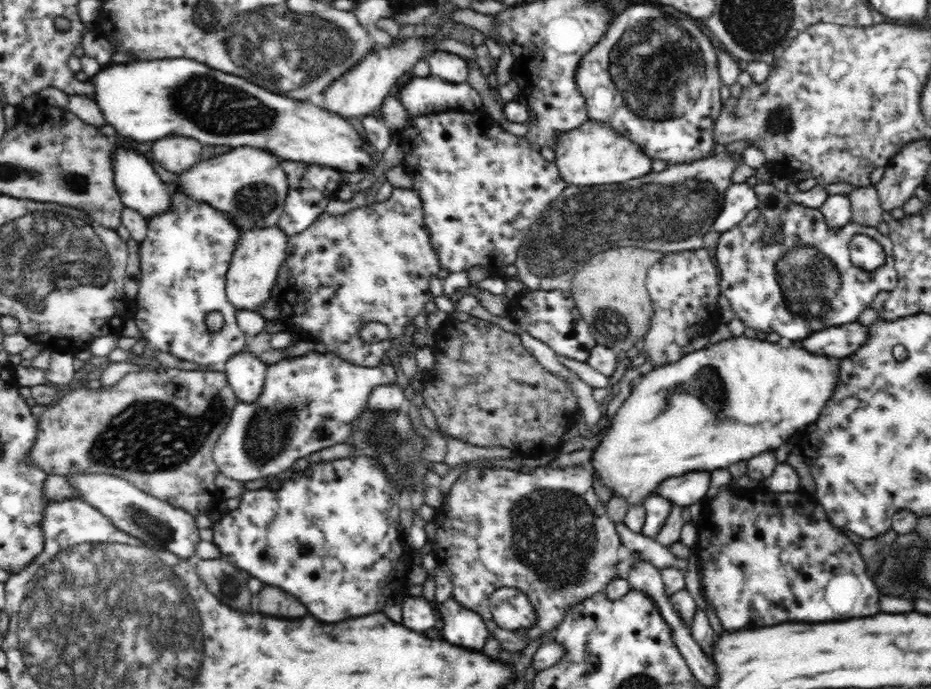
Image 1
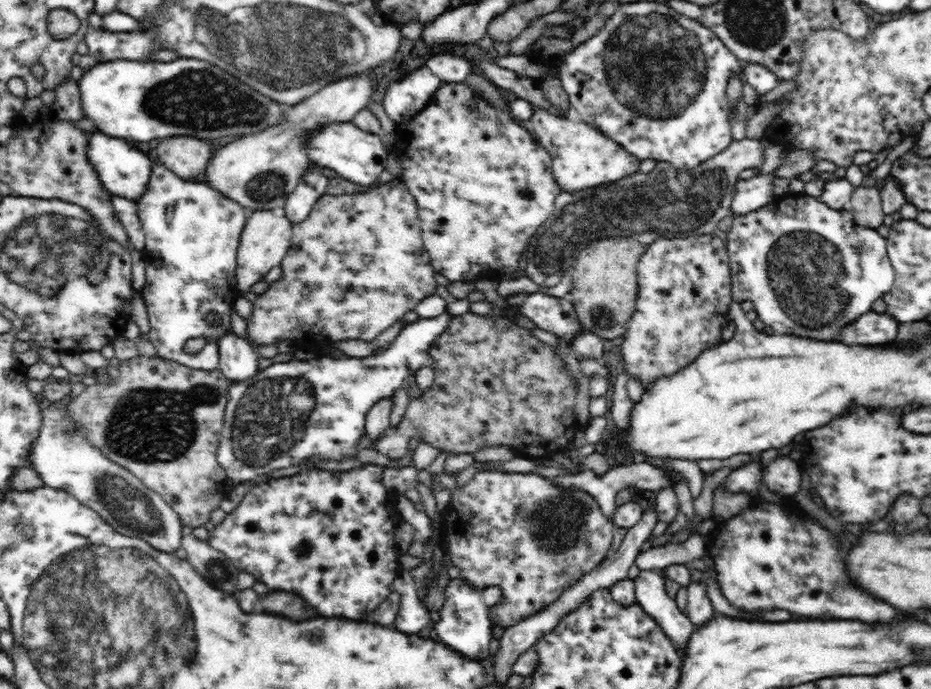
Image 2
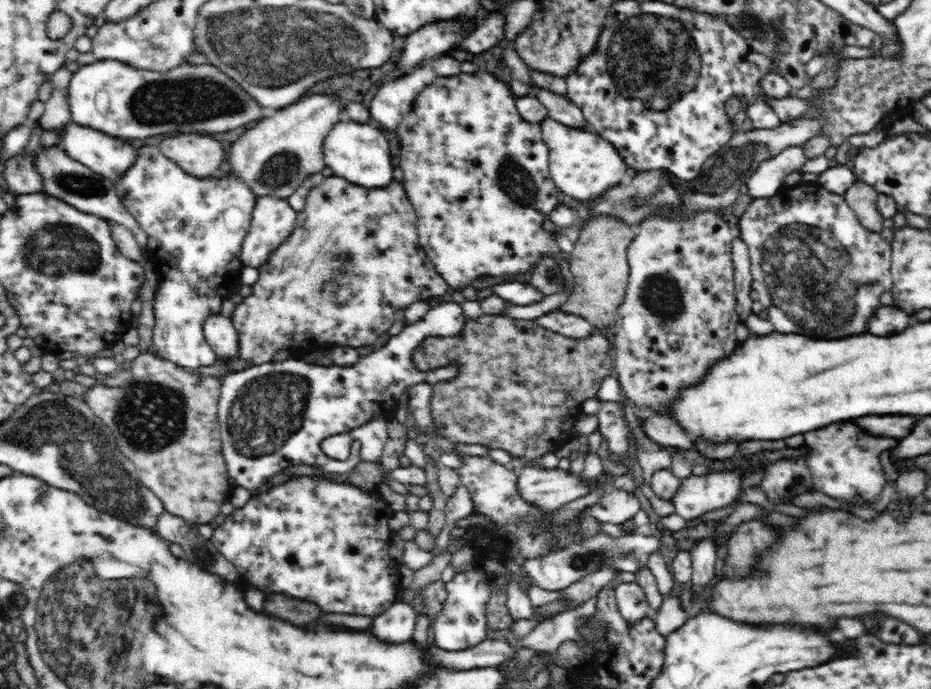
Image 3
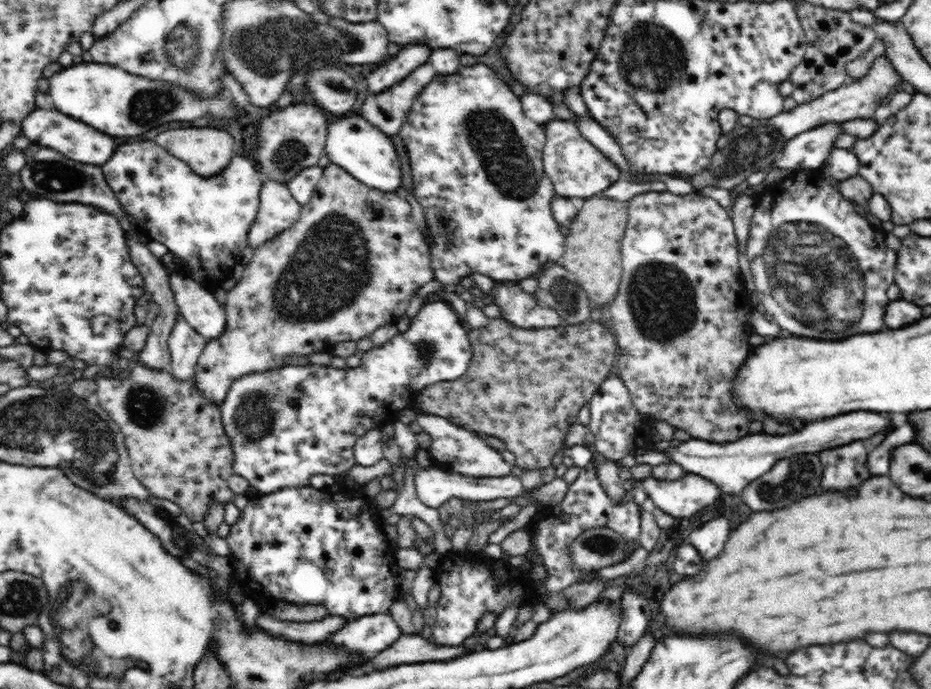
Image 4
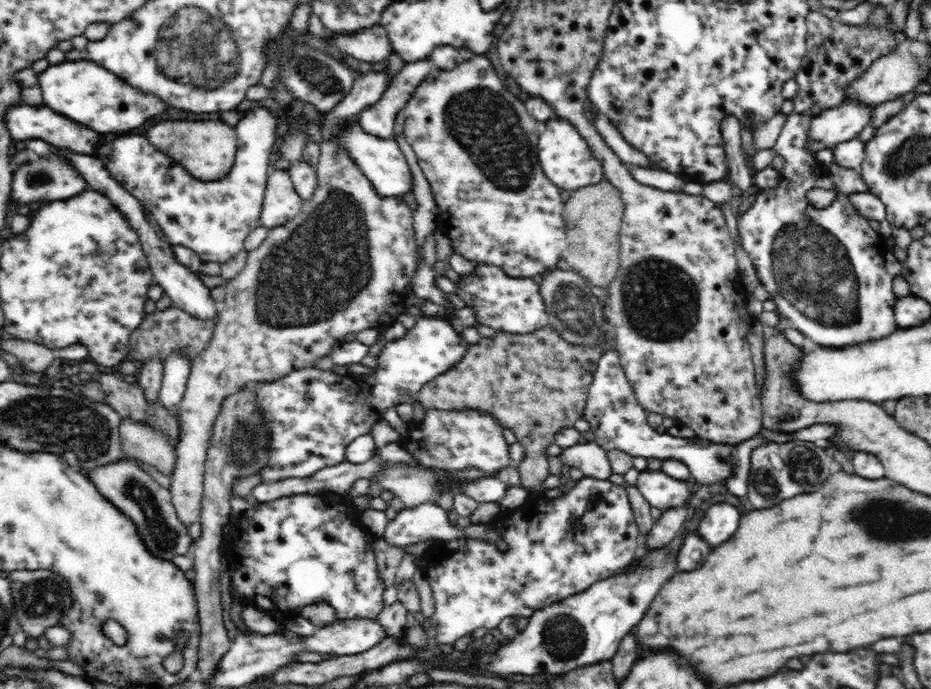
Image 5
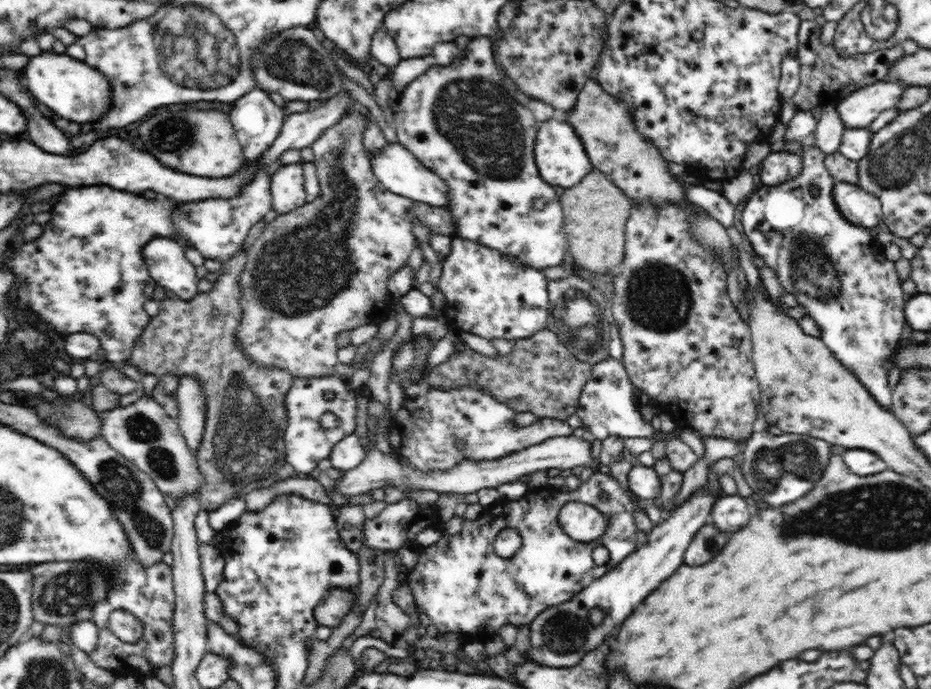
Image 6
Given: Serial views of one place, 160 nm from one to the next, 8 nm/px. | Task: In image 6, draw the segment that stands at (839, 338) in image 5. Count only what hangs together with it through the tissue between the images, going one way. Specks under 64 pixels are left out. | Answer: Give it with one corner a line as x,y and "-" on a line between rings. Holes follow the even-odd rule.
821,108
796,110
786,128
779,130
777,135
783,137
785,142
798,140
801,144
800,174
776,186
756,188
744,201
746,205
739,214
742,228
756,256
762,258
766,263
765,267
772,269
780,279
784,293
797,294
801,299
808,312
806,316
814,319
820,329
819,337
822,342
855,374
878,404
890,409
893,393
888,384
889,372
886,365
889,364
889,356
896,349
902,336
905,325
904,297
907,295
902,291
902,281
895,264
887,260
884,255
884,245
872,238
868,229
844,219
832,197
835,180
828,172
825,163
826,154
817,147
815,139
815,130
820,117
-
810,186
817,186
822,194
814,197
810,193

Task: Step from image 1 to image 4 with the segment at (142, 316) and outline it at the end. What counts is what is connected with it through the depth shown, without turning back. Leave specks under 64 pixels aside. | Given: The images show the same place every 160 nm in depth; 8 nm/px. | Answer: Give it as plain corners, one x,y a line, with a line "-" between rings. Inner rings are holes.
146,140
116,146
112,158
100,169
123,209
144,229
149,241
156,240
164,244
172,255
180,258
180,263
186,267
182,271
190,279
209,287
213,292
230,276
232,267
242,261
242,251
246,248
247,236
259,209
259,194
264,182
256,162
251,158
235,154
222,172
203,177
198,176
183,160
-
179,312
176,326
168,339
172,361
170,373
176,379
187,381
193,378
198,356
202,354
206,342
207,339
195,331

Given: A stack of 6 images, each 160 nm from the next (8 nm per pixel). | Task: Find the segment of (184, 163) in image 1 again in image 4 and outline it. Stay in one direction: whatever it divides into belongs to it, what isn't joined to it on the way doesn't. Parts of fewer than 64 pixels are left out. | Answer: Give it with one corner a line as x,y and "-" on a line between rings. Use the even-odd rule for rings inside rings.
180,128
166,130
156,136
156,142
166,148
170,154
183,160
198,176
211,177
228,166
234,158
234,138
228,132
216,128

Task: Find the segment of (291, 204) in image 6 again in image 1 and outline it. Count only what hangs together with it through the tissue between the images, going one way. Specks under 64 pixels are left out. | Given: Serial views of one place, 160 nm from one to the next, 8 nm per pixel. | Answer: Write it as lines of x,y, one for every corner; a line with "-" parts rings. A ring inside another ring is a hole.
277,225
270,228
252,228
241,233
226,274
226,297
234,308
258,312
258,308
271,298
278,272
286,261
288,239

